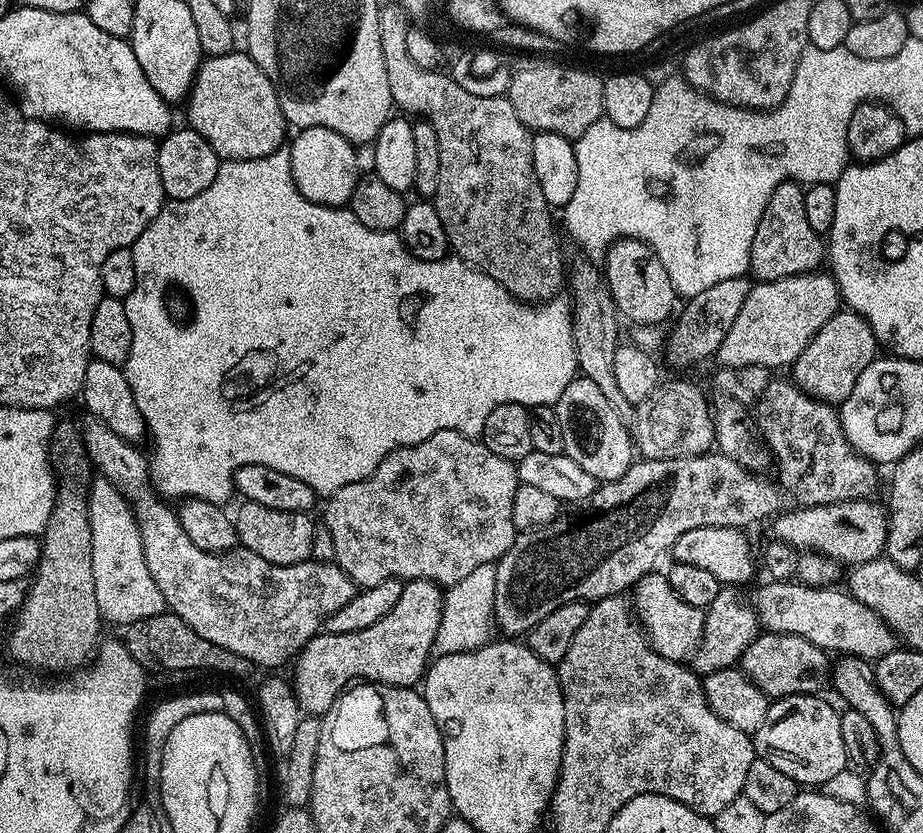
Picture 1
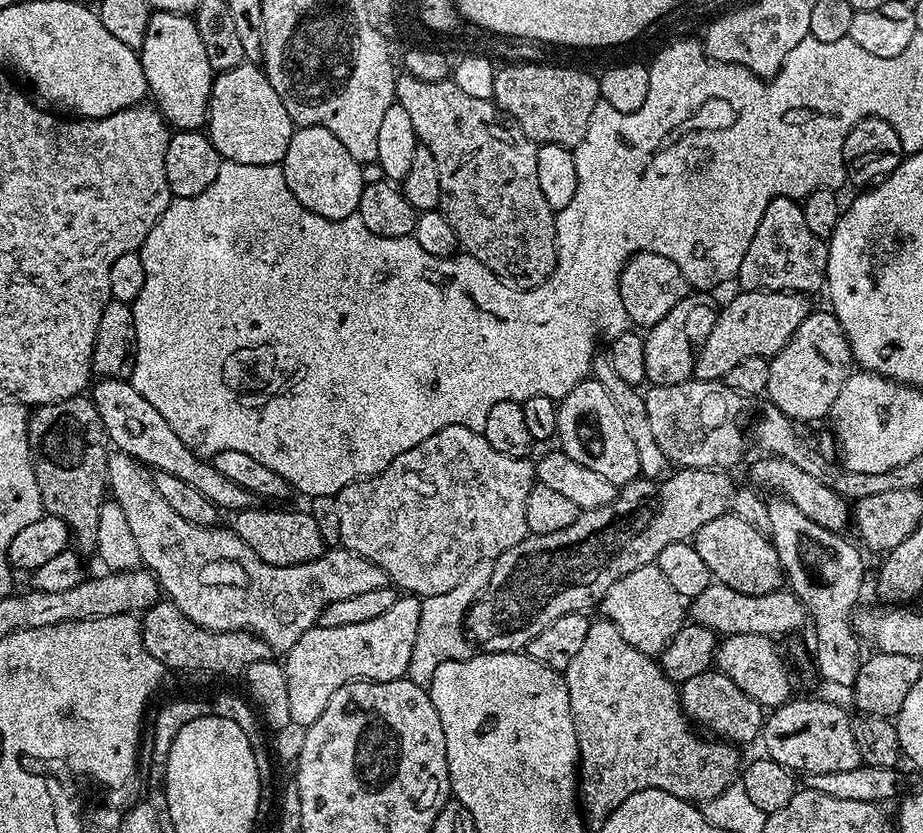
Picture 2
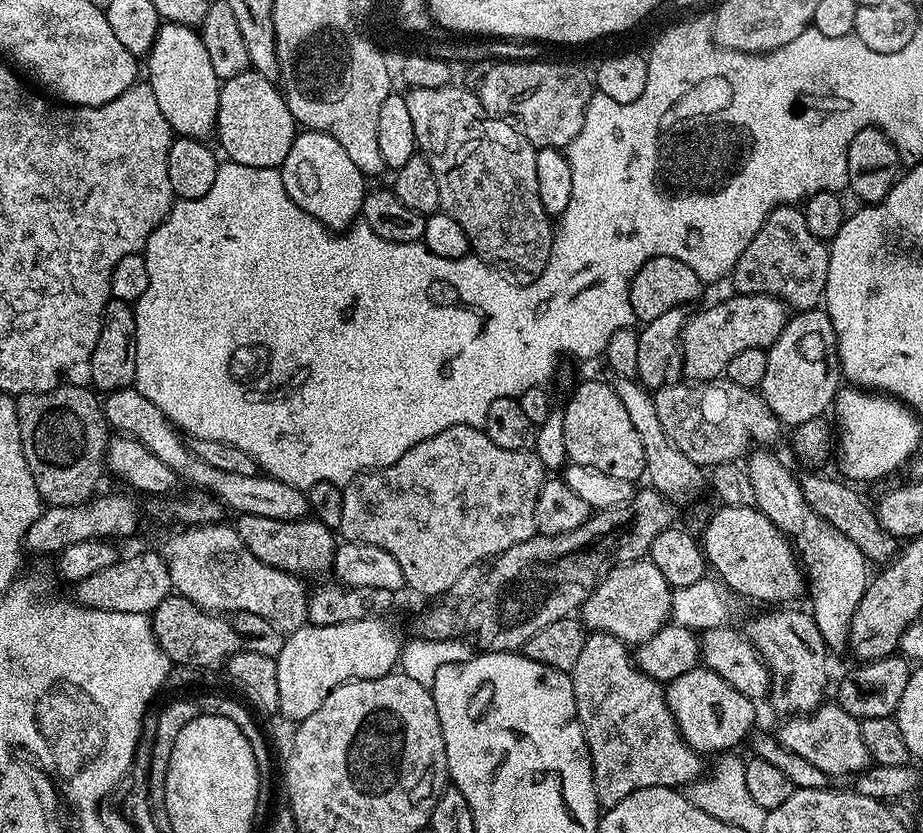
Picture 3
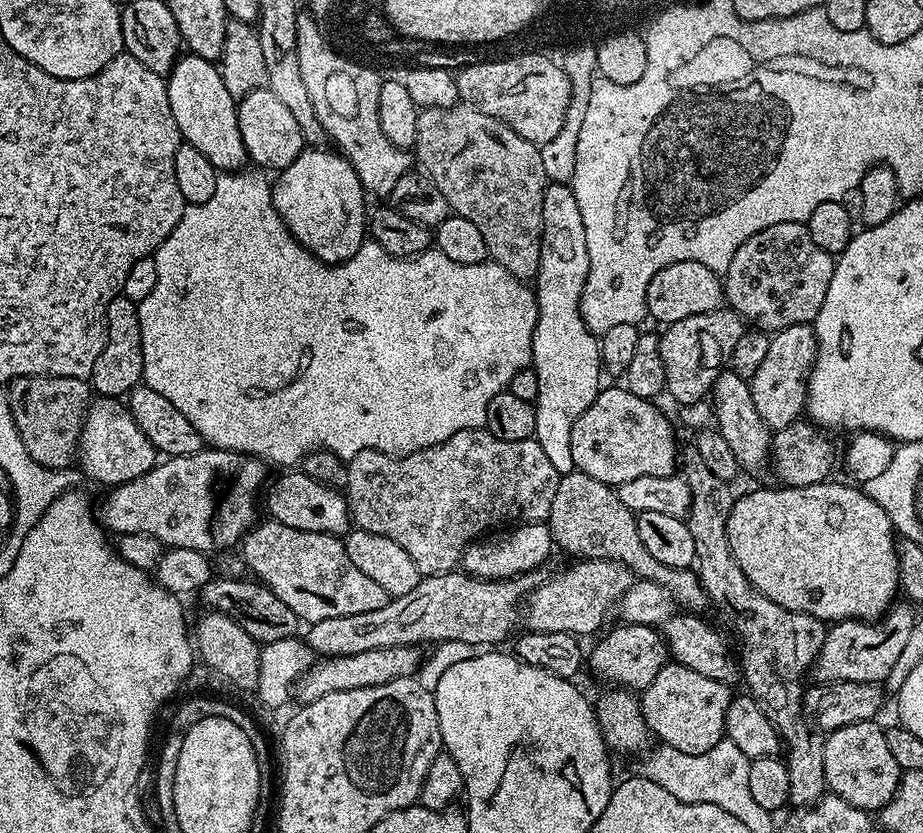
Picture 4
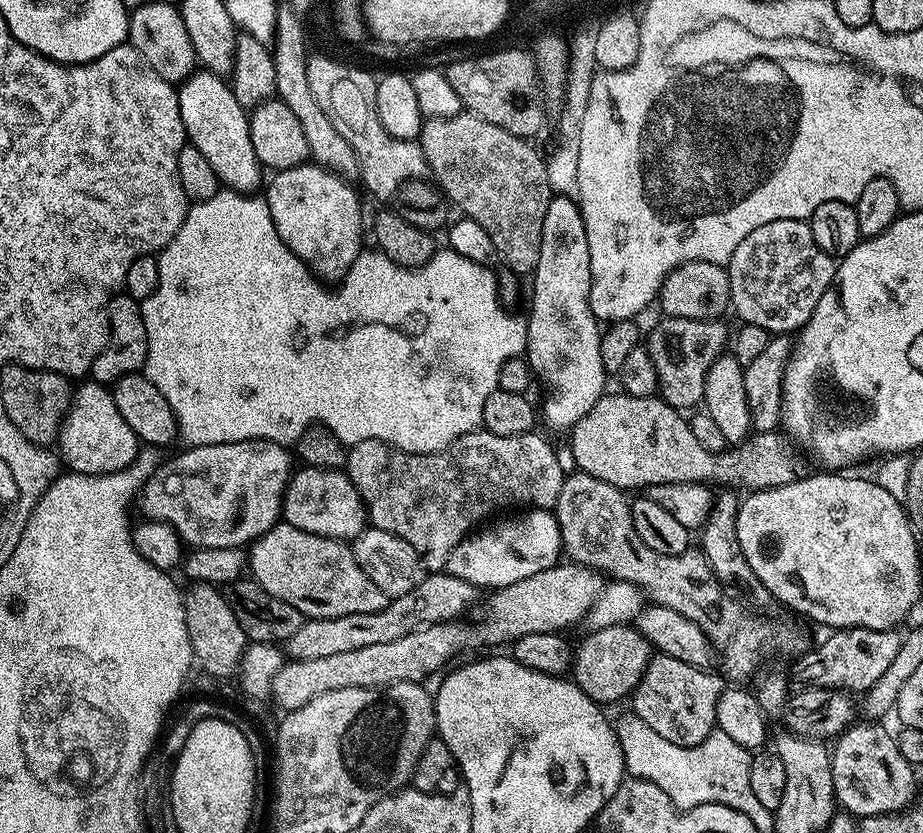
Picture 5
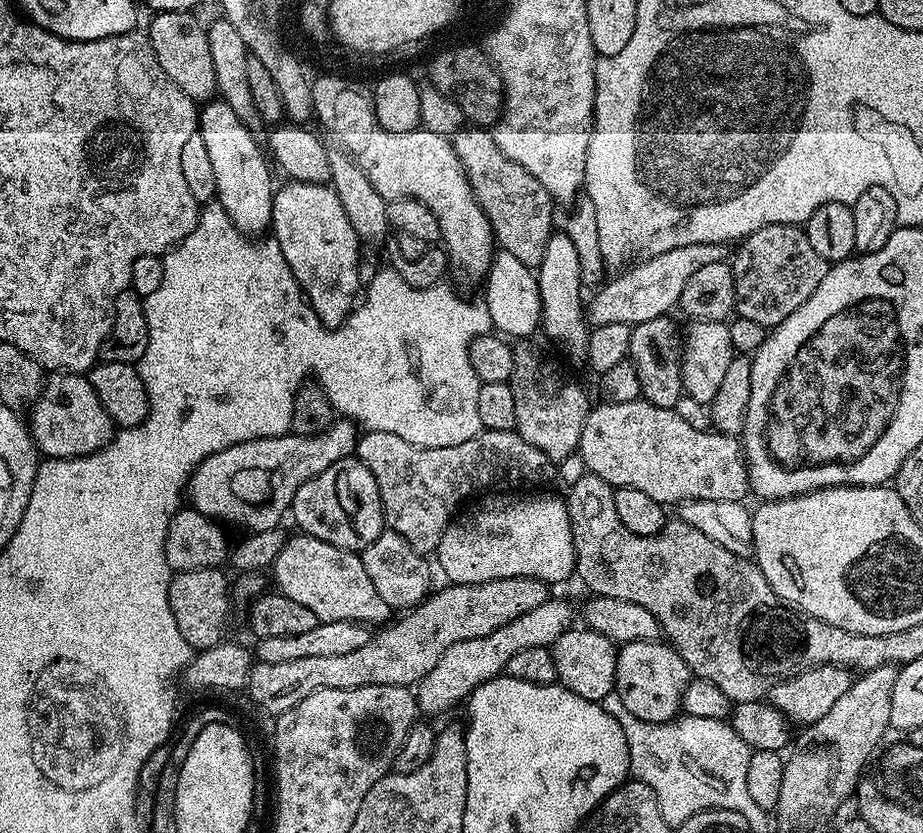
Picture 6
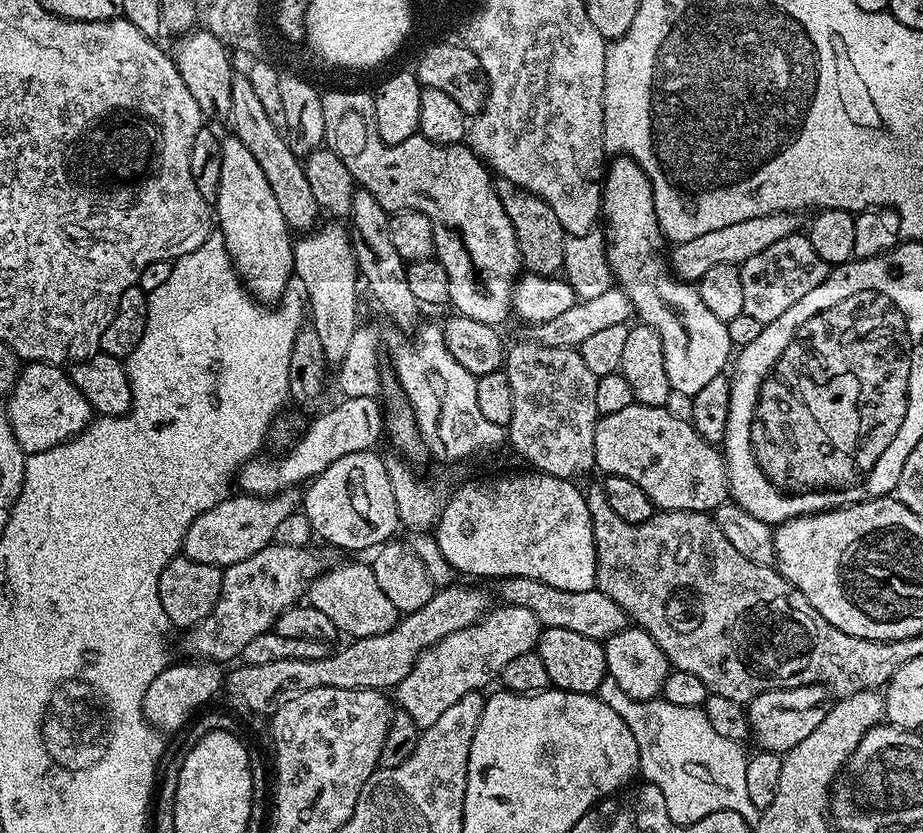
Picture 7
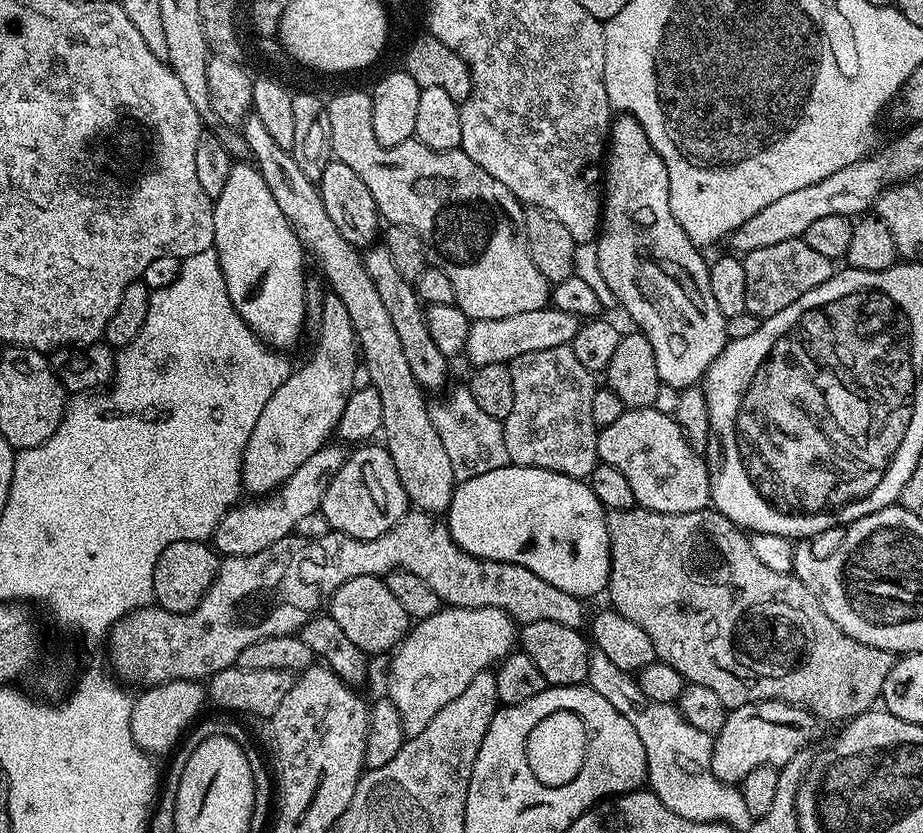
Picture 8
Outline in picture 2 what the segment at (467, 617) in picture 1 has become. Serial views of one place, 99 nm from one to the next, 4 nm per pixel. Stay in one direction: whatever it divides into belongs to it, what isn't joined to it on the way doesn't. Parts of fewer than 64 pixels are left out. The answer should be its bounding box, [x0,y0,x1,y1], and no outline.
[406,560,493,688]

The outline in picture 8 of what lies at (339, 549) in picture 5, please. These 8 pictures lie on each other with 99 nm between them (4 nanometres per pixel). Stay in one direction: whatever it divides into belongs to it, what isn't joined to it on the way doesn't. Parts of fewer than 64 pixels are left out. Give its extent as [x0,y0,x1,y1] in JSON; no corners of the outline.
[330,576,410,654]

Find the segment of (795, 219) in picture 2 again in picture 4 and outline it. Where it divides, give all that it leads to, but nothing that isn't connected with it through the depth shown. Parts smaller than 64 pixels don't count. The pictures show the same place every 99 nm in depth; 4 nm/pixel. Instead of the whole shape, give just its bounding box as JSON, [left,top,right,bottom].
[722,222,833,330]

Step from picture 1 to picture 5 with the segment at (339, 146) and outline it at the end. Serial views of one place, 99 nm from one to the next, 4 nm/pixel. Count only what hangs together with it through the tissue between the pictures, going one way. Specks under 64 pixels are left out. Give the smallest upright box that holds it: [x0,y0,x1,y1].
[266,162,364,281]

